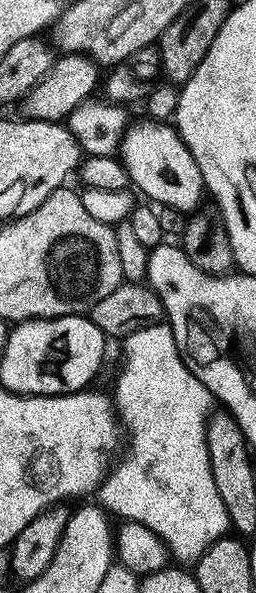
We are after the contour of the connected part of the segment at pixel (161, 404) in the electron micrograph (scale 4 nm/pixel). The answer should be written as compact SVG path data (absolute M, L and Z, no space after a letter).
M153 323L146 326L145 329L134 331L128 337L123 338L122 345L124 345L124 366L121 367L120 378L116 381L114 404L118 414L118 420L123 432L126 434L128 450L125 451L124 458L120 462L117 460L111 466L110 472L105 476L104 482L100 484L98 501L109 514L115 515L117 513L117 518L133 521L134 523L142 523L146 527L150 527L150 531L154 531L154 535L158 535L164 540L164 546L167 547L169 554L175 560L177 557L177 562L186 563L182 561L188 561L188 563L194 563L219 537L225 536L230 529L228 512L222 503L222 495L218 495L218 487L214 487L214 475L210 471L210 455L206 447L206 431L204 430L204 426L208 423L210 410L213 408L211 405L214 405L214 398L210 390L186 367L184 358L180 356L180 349L176 345L172 329L168 324Z

